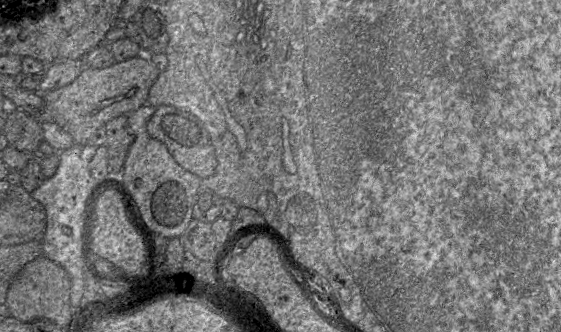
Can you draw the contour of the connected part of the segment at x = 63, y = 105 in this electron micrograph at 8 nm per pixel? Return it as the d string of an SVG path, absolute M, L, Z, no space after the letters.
M143 53L106 68L84 66L73 82L43 94L42 121L56 123L72 136L74 144L88 145L95 130L111 119L128 115L147 104L149 89L159 74L157 67Z

